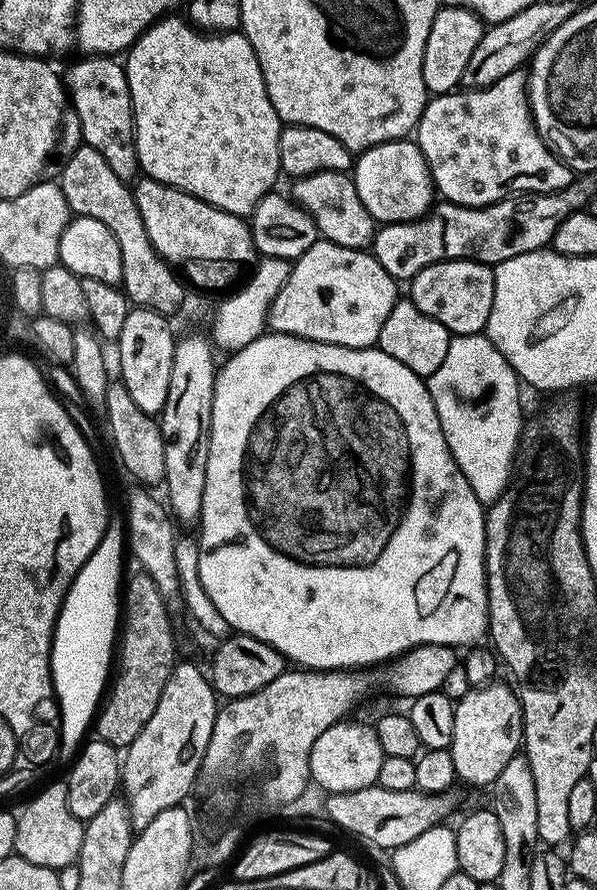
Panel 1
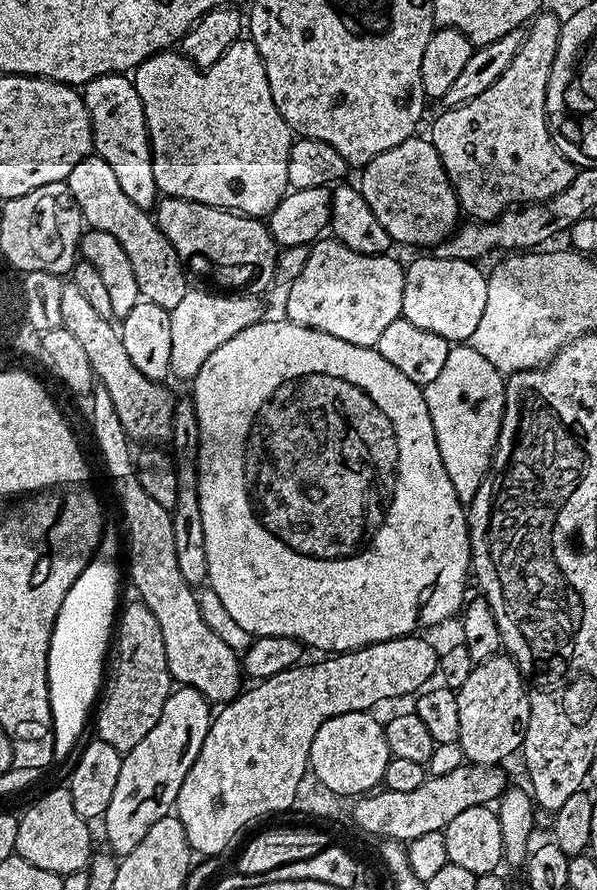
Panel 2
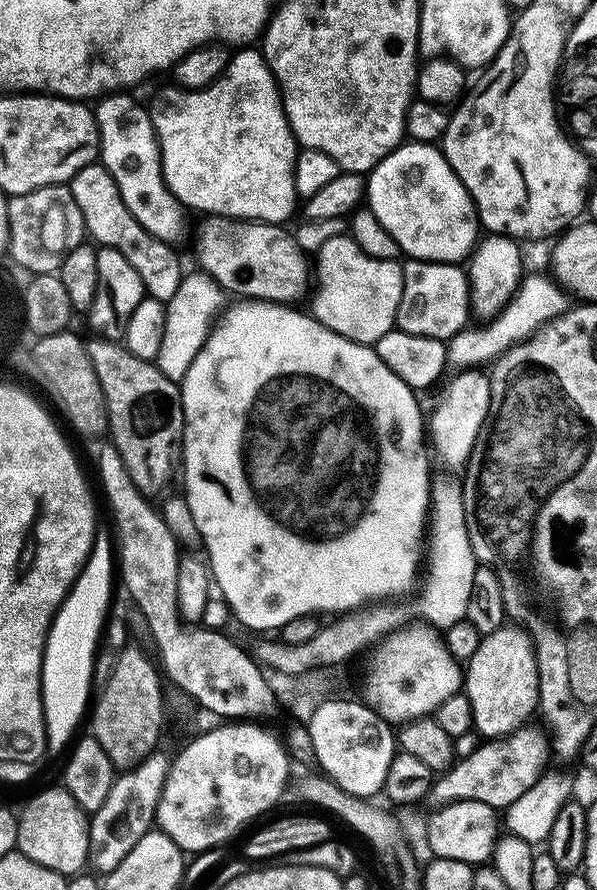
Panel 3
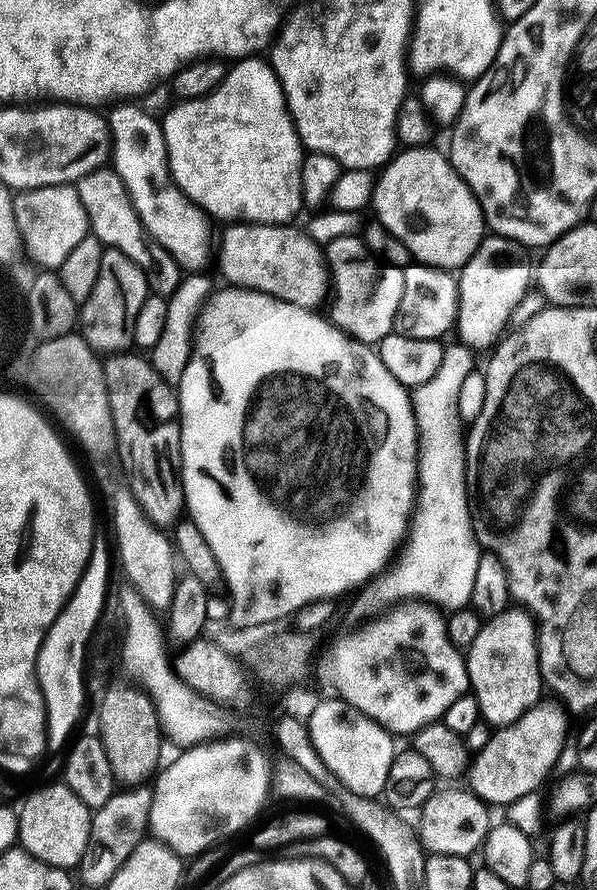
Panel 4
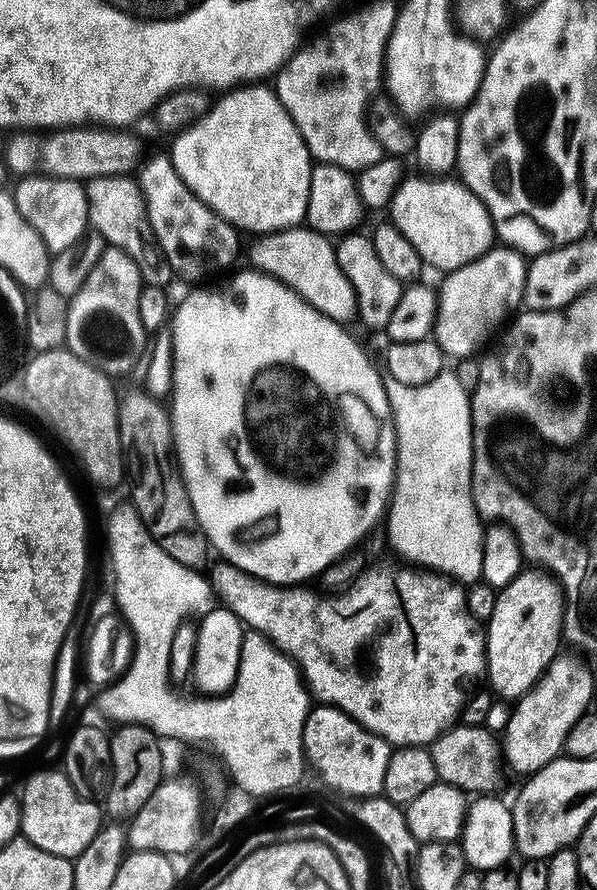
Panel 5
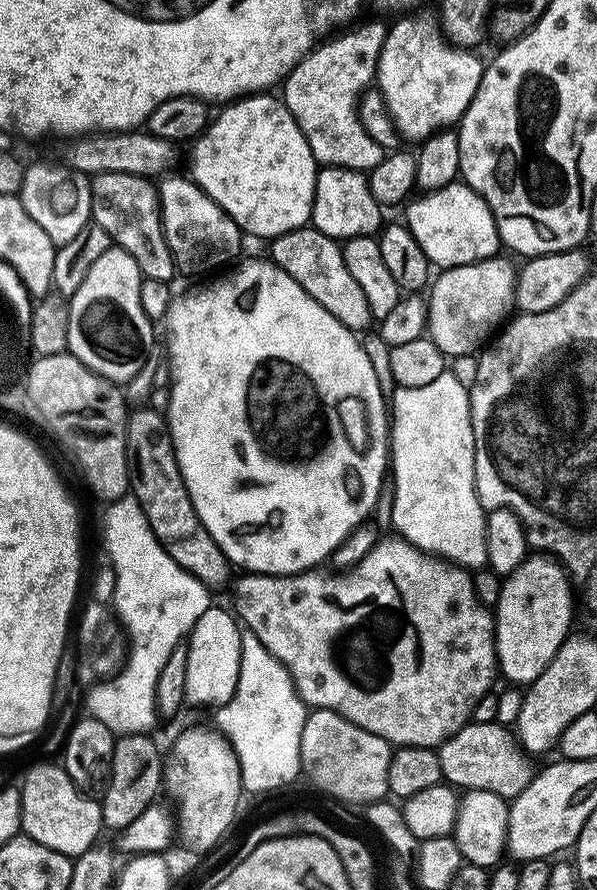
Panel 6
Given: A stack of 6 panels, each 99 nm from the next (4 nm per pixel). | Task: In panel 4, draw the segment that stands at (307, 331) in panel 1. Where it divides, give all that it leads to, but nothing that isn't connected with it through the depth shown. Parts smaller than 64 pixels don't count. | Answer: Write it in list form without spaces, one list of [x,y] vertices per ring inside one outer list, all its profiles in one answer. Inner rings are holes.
[[[359,235],[331,240],[326,245],[326,263],[334,289],[332,323],[353,340],[369,346],[379,345],[382,338],[393,335],[398,302],[402,302],[404,269],[380,263]]]

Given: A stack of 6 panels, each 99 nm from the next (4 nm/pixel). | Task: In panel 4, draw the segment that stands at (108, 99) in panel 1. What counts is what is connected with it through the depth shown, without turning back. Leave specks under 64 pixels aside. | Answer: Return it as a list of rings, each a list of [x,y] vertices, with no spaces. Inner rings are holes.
[[[119,103],[106,116],[108,129],[112,132],[111,159],[115,170],[122,178],[134,210],[144,223],[144,231],[149,237],[163,251],[170,253],[176,265],[185,273],[203,273],[204,267],[214,260],[214,236],[212,240],[209,217],[174,182],[172,172],[168,169],[168,147],[161,121],[143,112],[136,104],[139,103]]]

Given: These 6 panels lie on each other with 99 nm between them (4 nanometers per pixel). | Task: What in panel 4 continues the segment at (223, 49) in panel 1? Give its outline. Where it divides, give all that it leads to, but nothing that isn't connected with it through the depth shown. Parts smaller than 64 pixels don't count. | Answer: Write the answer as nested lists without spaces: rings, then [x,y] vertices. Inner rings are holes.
[[[245,58],[237,60],[224,73],[224,80],[208,96],[201,100],[188,100],[179,103],[162,116],[164,129],[164,141],[168,147],[168,169],[172,172],[174,182],[181,188],[199,208],[203,208],[209,217],[224,220],[223,222],[244,221],[250,224],[288,224],[291,216],[296,211],[301,211],[300,198],[300,167],[304,161],[306,152],[300,142],[300,135],[296,133],[296,127],[292,121],[292,115],[288,112],[288,103],[284,101],[284,91],[280,85],[280,79],[271,63],[264,58]]]

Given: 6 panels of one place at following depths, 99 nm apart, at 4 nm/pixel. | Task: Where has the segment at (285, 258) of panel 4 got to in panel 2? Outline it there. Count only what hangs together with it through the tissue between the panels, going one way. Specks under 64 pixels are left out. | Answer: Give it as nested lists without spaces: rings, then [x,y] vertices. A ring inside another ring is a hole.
[[[164,196],[155,205],[156,225],[174,246],[178,258],[200,276],[209,276],[221,289],[244,290],[264,294],[276,280],[278,245],[263,219],[215,208],[177,196]]]

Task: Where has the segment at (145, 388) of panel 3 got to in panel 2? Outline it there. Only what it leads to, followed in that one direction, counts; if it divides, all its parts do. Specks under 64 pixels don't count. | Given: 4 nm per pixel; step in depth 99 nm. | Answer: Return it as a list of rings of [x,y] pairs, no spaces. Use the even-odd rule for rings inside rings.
[[[71,282],[65,283],[59,304],[59,309],[62,310],[60,327],[74,334],[75,340],[82,345],[86,358],[90,358],[92,375],[110,394],[110,400],[118,414],[118,421],[128,440],[132,442],[144,440],[140,442],[148,446],[156,446],[167,441],[172,434],[172,419],[176,413],[177,397],[172,397],[171,390],[164,388],[168,386],[161,381],[146,378],[146,374],[142,374],[134,366],[134,362],[130,362],[126,346],[122,346],[117,325],[109,317],[98,314],[98,310],[90,306],[90,302],[83,297],[82,290],[78,290],[78,286],[74,286]]]

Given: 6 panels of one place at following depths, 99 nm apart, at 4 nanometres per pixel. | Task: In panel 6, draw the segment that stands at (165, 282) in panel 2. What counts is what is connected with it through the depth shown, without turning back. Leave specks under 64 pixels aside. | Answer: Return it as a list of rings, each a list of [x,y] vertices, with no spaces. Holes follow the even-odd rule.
[[[97,172],[91,177],[92,186],[92,220],[106,234],[110,234],[113,245],[117,248],[125,248],[138,262],[141,273],[147,278],[158,278],[168,280],[178,272],[176,263],[172,260],[172,255],[168,249],[168,243],[164,237],[164,223],[160,221],[160,198],[158,188],[151,179],[134,174],[122,174],[121,172]]]

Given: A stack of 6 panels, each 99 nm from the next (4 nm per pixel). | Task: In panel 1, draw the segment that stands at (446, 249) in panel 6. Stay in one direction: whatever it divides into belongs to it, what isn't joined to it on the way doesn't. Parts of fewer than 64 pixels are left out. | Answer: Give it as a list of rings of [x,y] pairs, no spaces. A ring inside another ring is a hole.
[[[411,139],[391,140],[359,153],[354,160],[354,179],[362,206],[380,224],[397,224],[425,216],[434,203],[432,175],[422,150]]]

